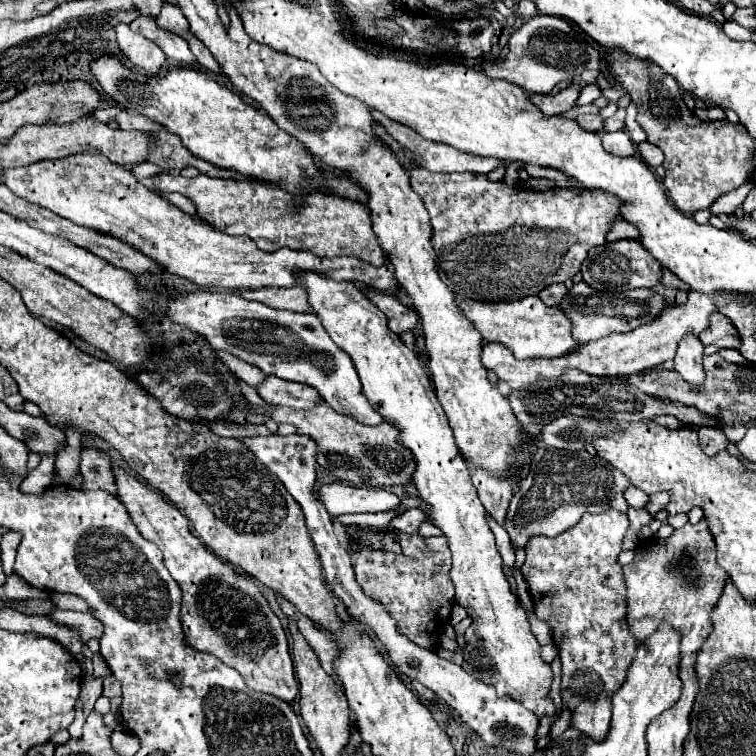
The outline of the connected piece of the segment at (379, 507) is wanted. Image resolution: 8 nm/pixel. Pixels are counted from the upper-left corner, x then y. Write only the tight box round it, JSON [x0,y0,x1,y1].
[317,485,403,515]

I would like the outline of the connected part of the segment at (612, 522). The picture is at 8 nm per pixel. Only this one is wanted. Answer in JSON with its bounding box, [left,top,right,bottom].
[521,511,637,741]

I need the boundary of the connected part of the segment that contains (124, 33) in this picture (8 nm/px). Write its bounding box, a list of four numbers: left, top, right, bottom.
[115,23,165,73]

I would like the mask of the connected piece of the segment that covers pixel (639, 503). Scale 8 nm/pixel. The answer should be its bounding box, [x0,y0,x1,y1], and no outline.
[625,487,649,509]

